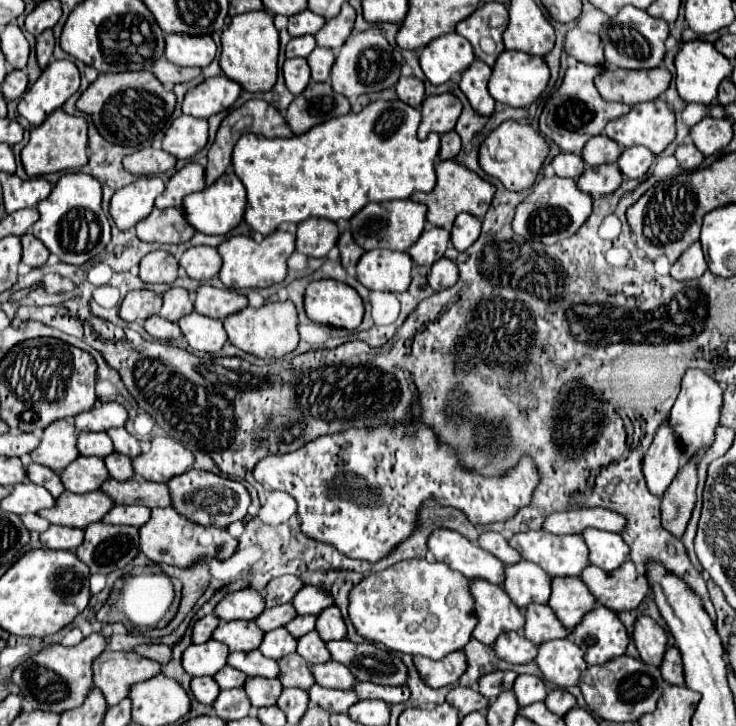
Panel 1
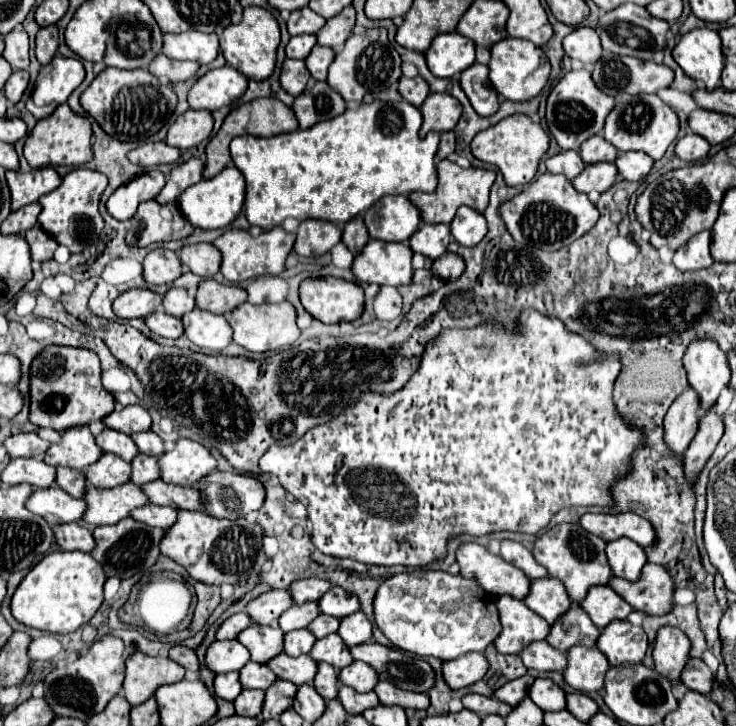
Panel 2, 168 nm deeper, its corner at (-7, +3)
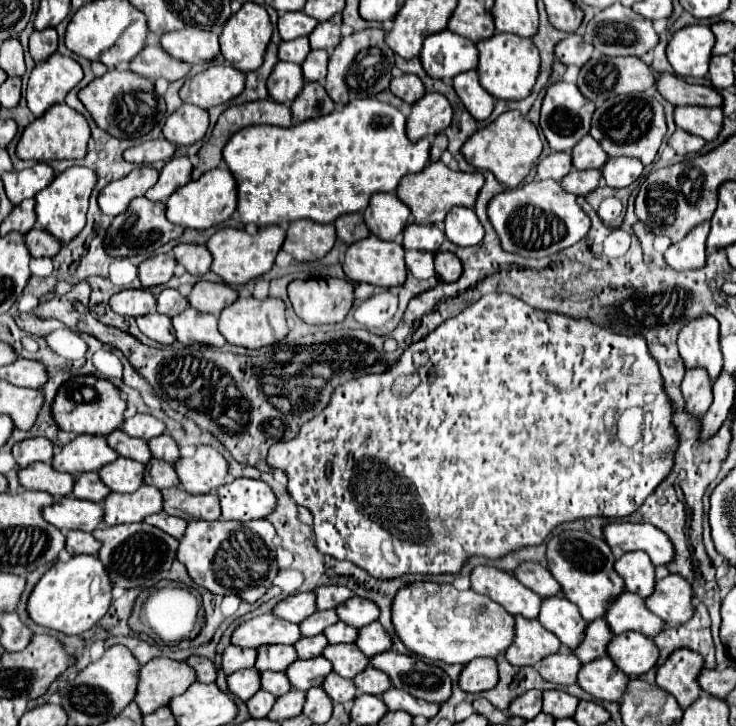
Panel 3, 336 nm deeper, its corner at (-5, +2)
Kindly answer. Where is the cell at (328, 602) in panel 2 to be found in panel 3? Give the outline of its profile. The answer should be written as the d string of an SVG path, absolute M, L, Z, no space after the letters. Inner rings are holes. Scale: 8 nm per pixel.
M350 597L346 603L340 603L336 607L336 613L338 613L340 621L344 621L346 625L352 625L356 629L378 619L376 603L362 599L362 597Z

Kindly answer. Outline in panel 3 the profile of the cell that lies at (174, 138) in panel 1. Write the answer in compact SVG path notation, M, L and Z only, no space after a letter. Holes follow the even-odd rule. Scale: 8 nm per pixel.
M182 105L166 119L164 137L174 145L192 145L206 135L208 125L208 111L194 105Z

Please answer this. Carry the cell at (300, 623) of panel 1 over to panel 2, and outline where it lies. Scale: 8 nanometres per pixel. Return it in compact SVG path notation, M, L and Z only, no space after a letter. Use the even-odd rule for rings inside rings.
M322 614L322 616L318 616L318 620L314 620L314 624L310 624L308 630L314 632L316 638L324 638L328 634L338 632L338 628L340 628L340 620L334 620L334 616Z

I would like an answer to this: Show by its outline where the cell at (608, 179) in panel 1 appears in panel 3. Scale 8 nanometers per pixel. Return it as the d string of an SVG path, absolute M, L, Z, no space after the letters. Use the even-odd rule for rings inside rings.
M572 169L562 181L562 189L574 195L588 195L594 189L598 189L600 183L600 171L576 171Z

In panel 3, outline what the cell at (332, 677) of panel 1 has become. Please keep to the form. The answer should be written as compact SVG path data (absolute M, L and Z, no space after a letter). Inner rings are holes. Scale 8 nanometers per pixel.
M368 665L368 669L364 669L364 673L358 673L354 677L354 685L356 685L358 693L382 695L386 689L390 689L390 679L384 671L374 669L372 665Z

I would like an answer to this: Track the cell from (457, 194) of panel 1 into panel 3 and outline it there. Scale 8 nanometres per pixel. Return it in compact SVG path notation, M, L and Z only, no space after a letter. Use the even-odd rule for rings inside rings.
M434 161L434 163L428 163L424 167L424 171L416 173L416 175L406 175L400 181L396 193L410 207L416 223L436 225L436 223L442 223L446 219L446 215L450 213L450 209L454 205L462 205L462 207L472 209L472 205L476 205L476 197L478 197L482 187L484 187L484 177L480 173L452 171L442 161Z

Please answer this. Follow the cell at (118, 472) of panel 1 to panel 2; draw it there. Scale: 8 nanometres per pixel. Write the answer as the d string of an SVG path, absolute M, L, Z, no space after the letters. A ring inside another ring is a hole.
M138 454L132 460L132 476L130 480L138 486L154 482L160 478L160 466L158 466L158 458L154 456L146 456L146 454Z

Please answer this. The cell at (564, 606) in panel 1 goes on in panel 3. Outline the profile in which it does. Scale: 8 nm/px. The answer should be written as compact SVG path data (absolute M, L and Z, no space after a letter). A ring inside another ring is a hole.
M628 591L616 597L616 605L612 605L608 613L604 613L604 619L610 625L614 635L620 635L626 631L638 631L646 637L654 637L664 629L664 621L646 609L644 599Z

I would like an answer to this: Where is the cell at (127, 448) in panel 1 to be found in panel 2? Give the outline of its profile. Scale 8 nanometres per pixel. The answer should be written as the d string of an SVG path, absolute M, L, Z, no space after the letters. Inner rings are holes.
M152 430L148 432L138 432L132 436L140 448L142 454L148 454L148 456L162 456L164 454L164 444L160 442L160 436Z

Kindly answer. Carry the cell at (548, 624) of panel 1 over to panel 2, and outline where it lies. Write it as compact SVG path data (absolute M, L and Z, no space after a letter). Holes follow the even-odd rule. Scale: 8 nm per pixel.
M570 608L570 612L552 626L546 642L562 652L568 652L572 646L596 646L598 636L600 628L594 626L590 616L582 608Z

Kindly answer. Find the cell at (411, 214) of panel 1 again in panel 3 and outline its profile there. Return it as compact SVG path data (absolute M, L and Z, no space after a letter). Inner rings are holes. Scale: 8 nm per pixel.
M376 193L364 211L366 227L384 241L396 241L410 221L410 209L394 193Z

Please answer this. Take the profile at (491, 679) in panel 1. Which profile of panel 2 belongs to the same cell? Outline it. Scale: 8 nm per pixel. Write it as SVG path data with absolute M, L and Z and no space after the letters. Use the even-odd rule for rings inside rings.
M522 676L522 678L512 680L512 682L504 684L502 688L498 688L494 696L496 696L498 700L510 704L512 708L516 708L516 706L528 696L528 688L532 686L532 682L534 682L532 676Z

